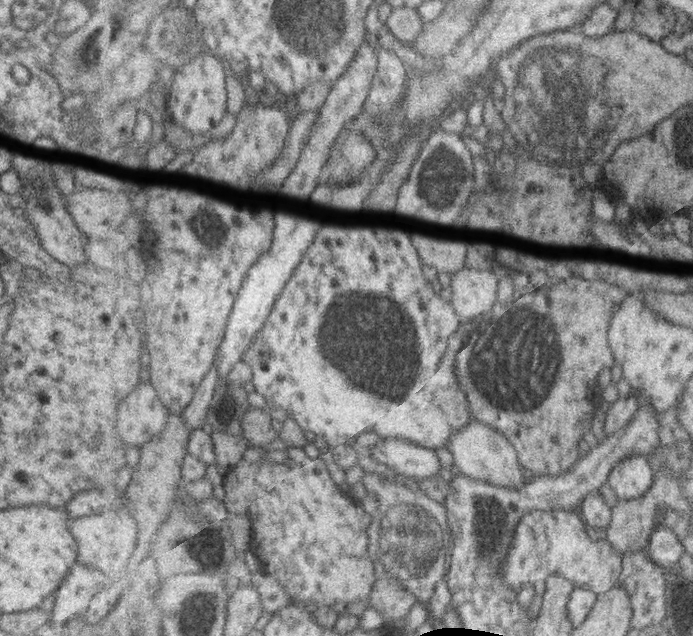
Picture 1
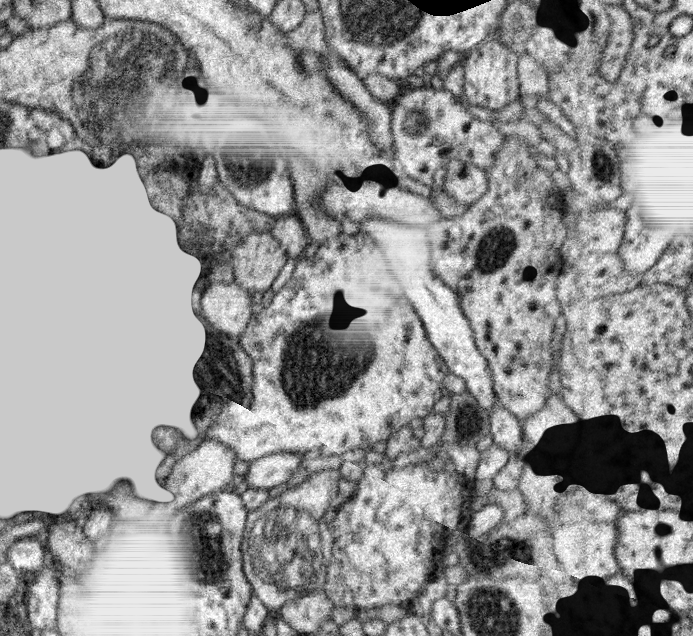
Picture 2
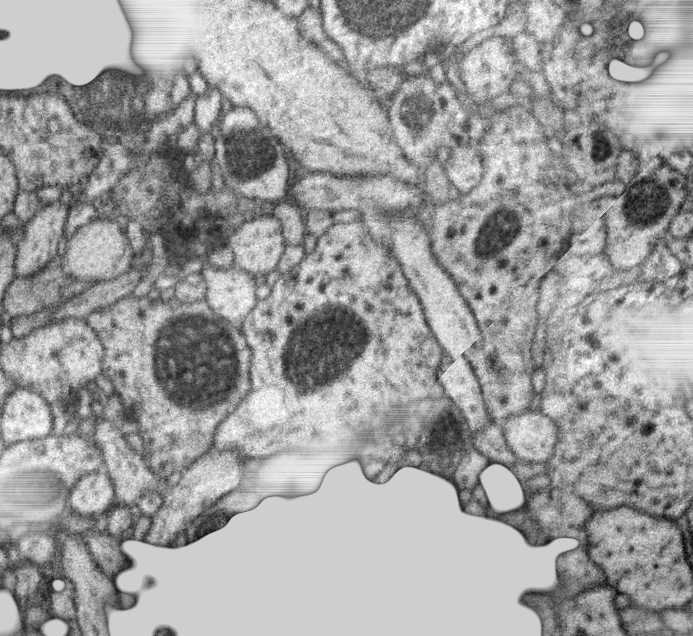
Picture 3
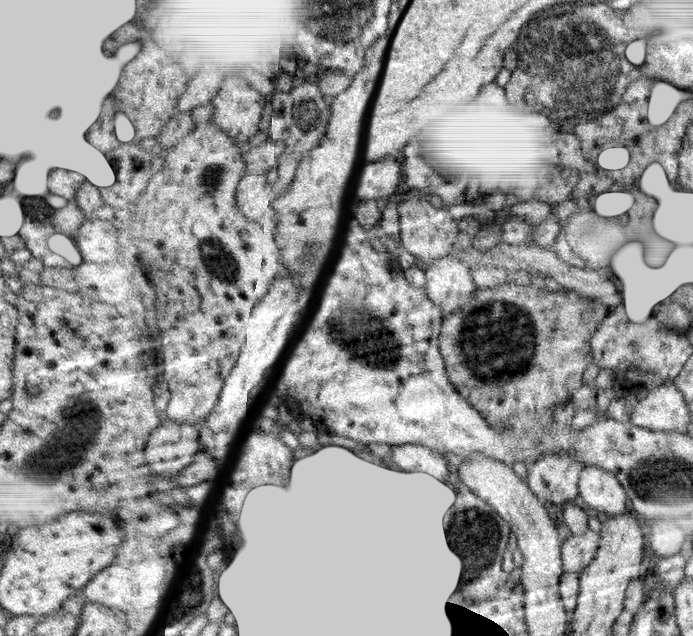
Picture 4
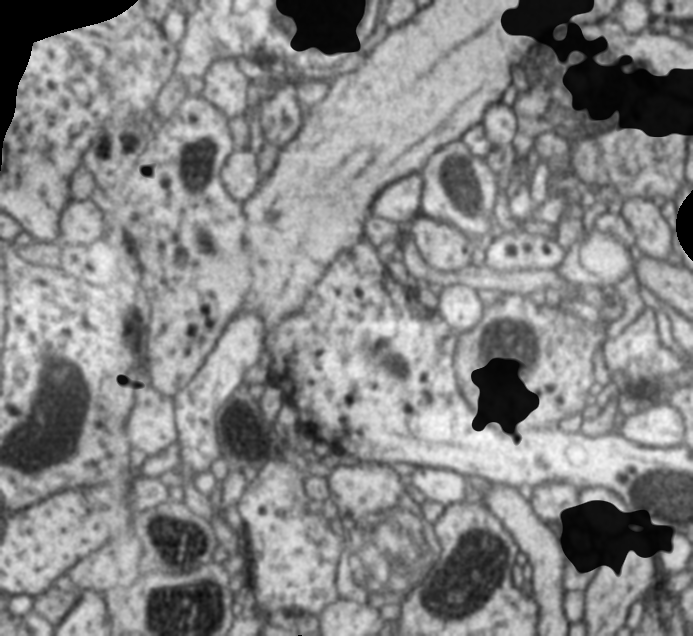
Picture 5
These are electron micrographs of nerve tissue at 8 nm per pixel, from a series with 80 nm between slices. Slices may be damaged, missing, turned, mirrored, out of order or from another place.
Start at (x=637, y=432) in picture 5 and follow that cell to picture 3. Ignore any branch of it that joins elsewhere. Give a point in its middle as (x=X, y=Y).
(x=24, y=416)

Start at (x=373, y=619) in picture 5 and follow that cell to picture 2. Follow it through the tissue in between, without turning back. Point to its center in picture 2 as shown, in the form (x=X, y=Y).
(x=303, y=614)

